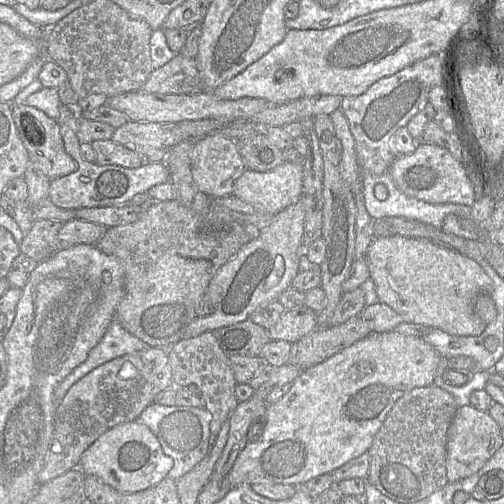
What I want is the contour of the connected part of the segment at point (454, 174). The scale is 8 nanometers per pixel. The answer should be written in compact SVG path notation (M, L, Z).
M418 142L413 153L395 158L390 173L401 191L425 202L431 204L455 203L470 207L475 202L474 189L465 170L452 154L441 146Z

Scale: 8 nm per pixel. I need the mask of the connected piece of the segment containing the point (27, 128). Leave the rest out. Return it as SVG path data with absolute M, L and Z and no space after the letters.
M11 104L18 135L32 161L50 180L76 171L77 163L66 153L58 123L41 110L26 104Z

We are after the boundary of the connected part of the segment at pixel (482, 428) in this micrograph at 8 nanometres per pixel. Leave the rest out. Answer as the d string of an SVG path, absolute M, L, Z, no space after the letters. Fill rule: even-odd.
M471 405L458 407L447 432L446 476L448 482L455 482L478 472L501 445L501 428L487 411L476 410Z

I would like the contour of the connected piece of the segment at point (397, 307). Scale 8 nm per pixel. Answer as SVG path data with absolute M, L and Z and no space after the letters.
M390 236L374 238L367 264L380 302L395 310L403 322L426 325L454 336L479 336L484 331L487 324L476 314L474 303L482 292L492 296L493 282L475 260L426 238Z

